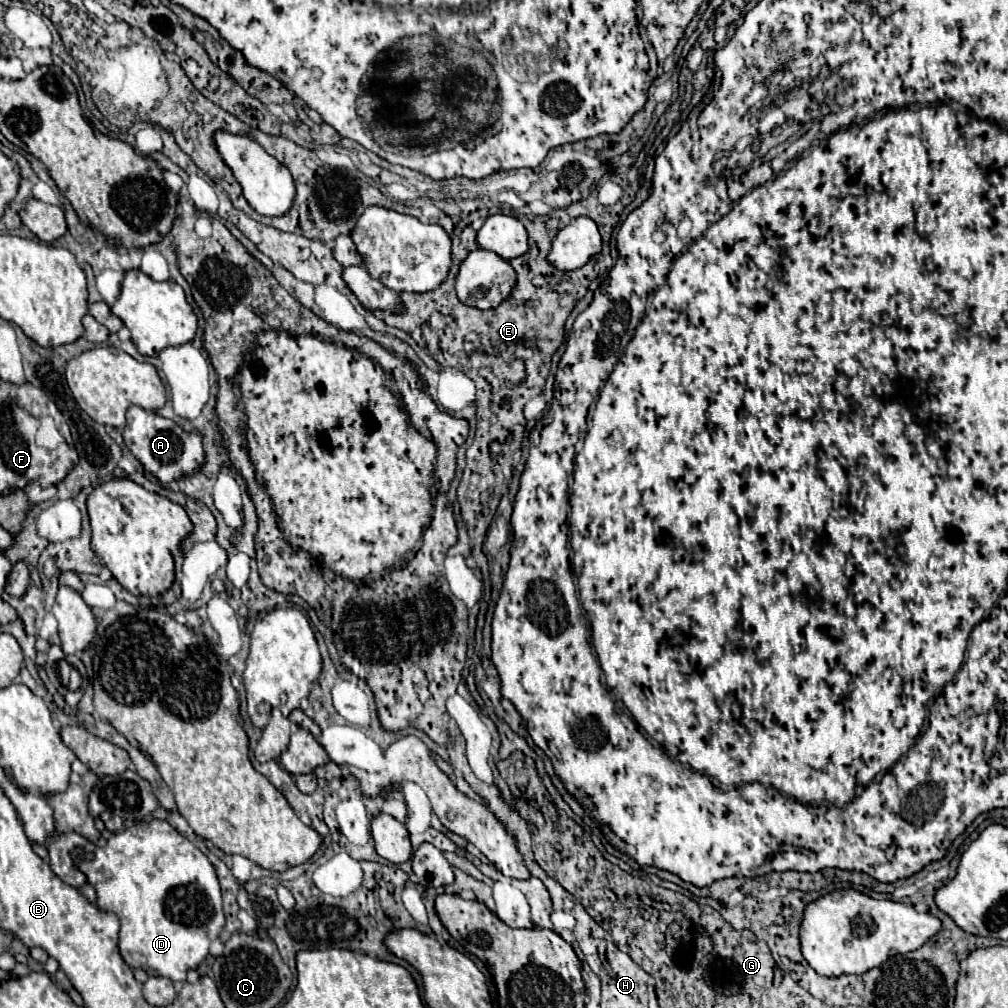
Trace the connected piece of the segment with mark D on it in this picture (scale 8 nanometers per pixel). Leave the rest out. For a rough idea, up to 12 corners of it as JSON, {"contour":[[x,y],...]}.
{"contour":[[166,820],[80,870],[130,968],[184,982],[224,928],[204,852]]}

